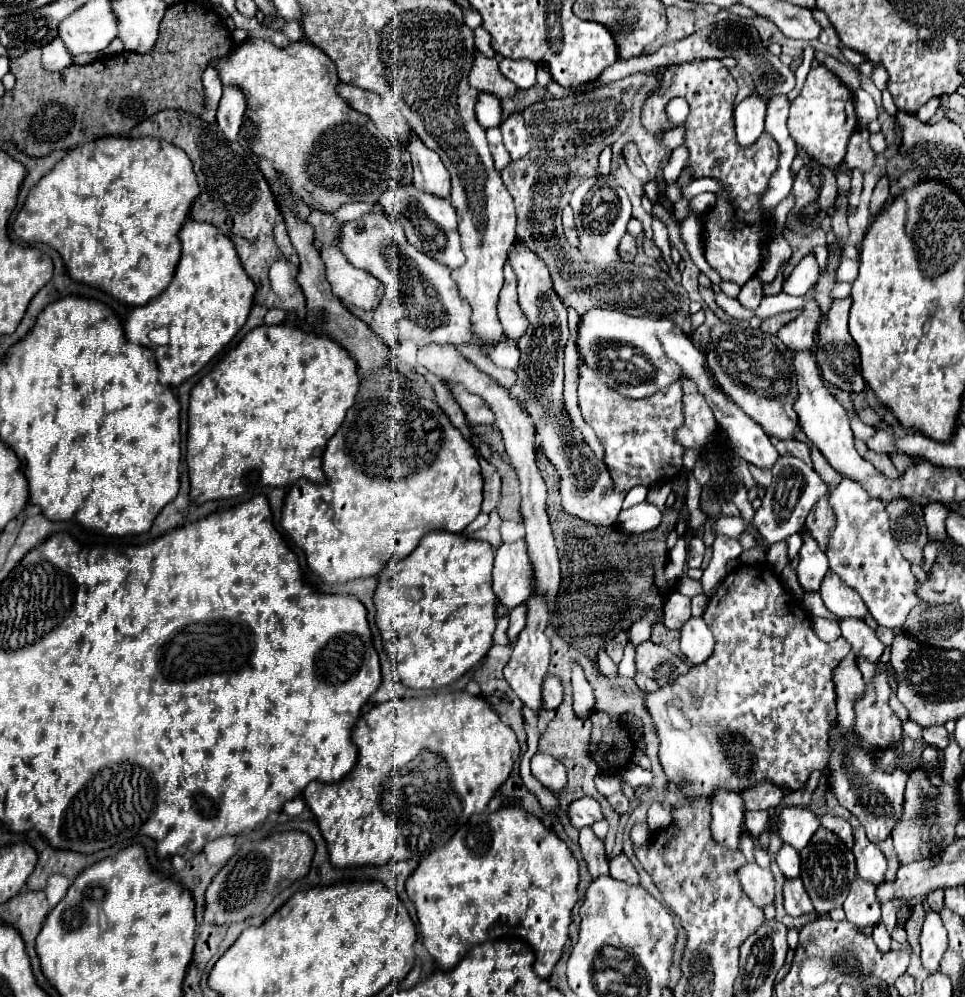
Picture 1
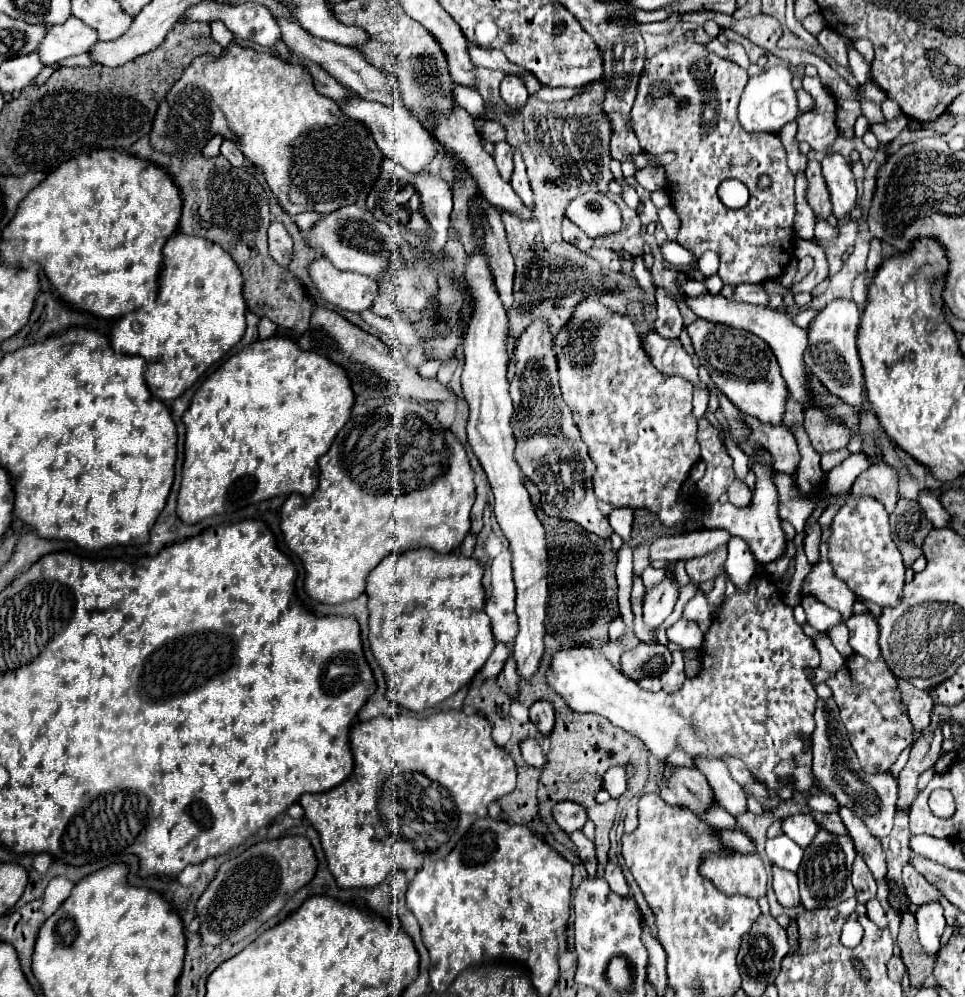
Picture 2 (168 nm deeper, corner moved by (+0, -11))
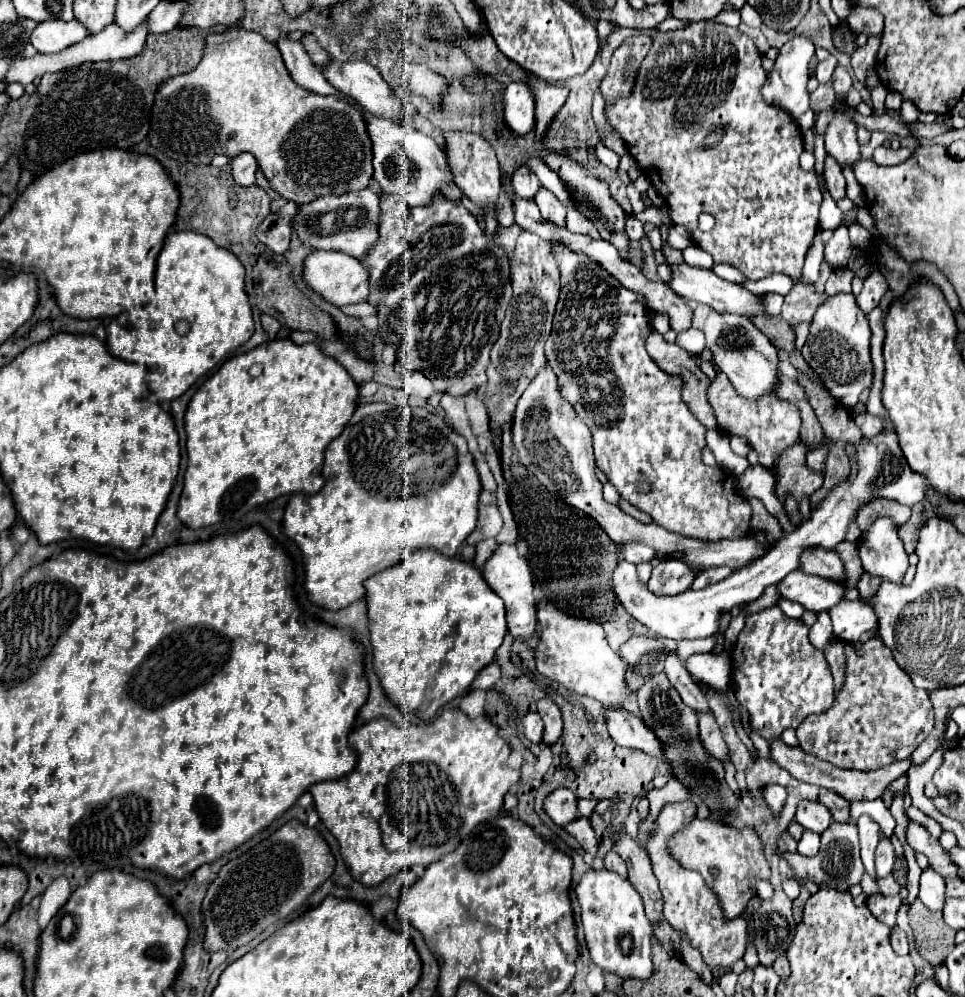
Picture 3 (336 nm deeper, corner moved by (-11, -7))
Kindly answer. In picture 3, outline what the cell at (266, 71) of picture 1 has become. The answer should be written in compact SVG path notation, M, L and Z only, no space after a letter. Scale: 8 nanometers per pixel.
M228 28L224 34L208 36L200 64L192 72L174 76L162 84L156 92L148 138L168 158L192 164L210 164L210 158L216 154L234 158L250 152L270 186L300 206L320 196L364 190L372 180L372 140L364 114L336 96L322 96L298 86L290 78L276 44L244 28Z

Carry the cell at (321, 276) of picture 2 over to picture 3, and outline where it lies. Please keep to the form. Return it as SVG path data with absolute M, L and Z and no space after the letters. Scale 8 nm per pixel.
M314 250L306 260L304 260L304 280L306 284L318 292L324 300L336 304L336 306L346 306L346 304L358 304L366 302L370 294L368 286L368 270L364 264L348 254L342 252L326 252L326 250Z

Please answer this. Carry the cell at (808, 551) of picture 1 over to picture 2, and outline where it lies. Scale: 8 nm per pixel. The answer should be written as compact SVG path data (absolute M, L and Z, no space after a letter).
M805 596L801 600L805 614L807 614L807 622L819 630L819 632L829 632L829 628L833 628L835 624L843 622L843 616L839 616L839 612L827 608L825 604L821 604L819 600L813 600L811 596Z

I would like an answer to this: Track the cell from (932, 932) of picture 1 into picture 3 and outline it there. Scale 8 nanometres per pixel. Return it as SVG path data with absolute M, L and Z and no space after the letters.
M932 868L924 870L920 876L918 898L930 912L942 912L946 906L946 884L942 876L938 876Z

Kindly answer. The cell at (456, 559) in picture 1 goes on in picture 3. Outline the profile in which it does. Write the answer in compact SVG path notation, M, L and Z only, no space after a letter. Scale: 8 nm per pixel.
M416 550L400 564L370 576L364 582L370 642L374 648L374 668L382 688L390 700L410 714L418 714L425 723L431 722L438 708L458 694L466 692L476 674L494 662L496 650L506 636L506 618L502 600L490 590L480 570L472 562L442 556L436 550Z

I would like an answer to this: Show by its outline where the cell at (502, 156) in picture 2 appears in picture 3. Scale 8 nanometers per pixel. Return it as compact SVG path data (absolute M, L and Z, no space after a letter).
M522 164L512 176L512 186L514 186L514 192L518 196L530 200L530 198L534 198L534 192L538 192L540 180L536 178L536 174L526 164Z

